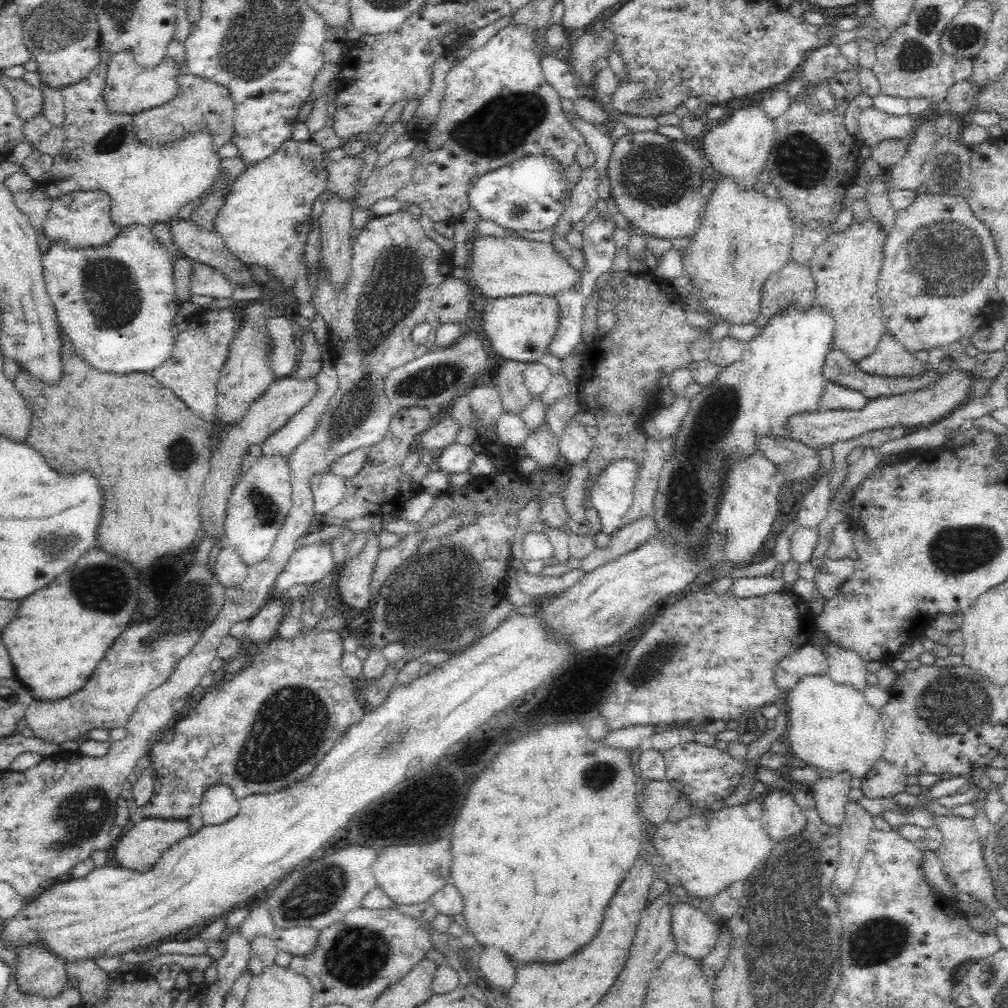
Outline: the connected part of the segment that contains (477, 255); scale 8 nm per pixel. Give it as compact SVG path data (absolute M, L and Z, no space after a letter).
M480 233L470 239L469 251L471 282L486 298L524 294L555 296L570 290L580 280L580 273L564 261L550 243L543 241Z

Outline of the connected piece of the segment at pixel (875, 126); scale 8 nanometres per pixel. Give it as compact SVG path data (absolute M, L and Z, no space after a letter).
M874 105L864 108L858 118L860 133L870 148L889 139L909 140L915 134L917 122L918 119L912 115L887 114Z

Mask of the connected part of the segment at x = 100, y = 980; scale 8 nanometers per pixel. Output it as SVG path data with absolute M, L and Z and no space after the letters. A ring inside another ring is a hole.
M94 958L84 960L64 960L64 970L69 979L77 979L77 987L81 992L81 1004L92 1006L96 1004L108 988L106 971L100 969L94 962Z

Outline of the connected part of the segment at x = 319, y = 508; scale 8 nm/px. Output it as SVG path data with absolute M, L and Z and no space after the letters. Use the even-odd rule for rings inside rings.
M331 470L312 474L308 480L308 485L312 491L314 512L324 514L340 504L345 495L344 484L344 479Z

